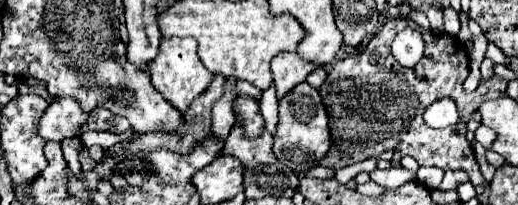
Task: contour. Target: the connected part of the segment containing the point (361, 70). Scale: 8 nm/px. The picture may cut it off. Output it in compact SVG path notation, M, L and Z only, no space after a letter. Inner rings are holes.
M395 18L381 26L381 30L369 40L361 54L337 60L329 70L327 80L319 88L333 136L331 150L325 156L325 166L339 170L367 158L377 158L385 150L397 150L403 156L413 156L419 162L419 166L437 166L441 170L465 170L473 186L485 188L489 182L481 176L471 144L465 138L469 120L465 118L465 114L471 114L475 110L471 94L463 92L463 82L469 76L469 56L465 44L455 44L463 42L445 32L423 30L415 22ZM407 26L421 30L425 40L425 56L413 68L399 66L391 54L393 36ZM355 76L361 78L361 84L355 84L355 80L351 80ZM441 98L455 100L459 112L463 108L465 114L457 124L433 130L425 124L423 112Z

